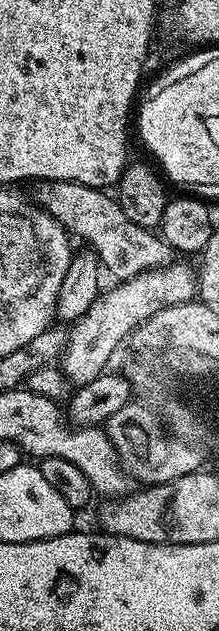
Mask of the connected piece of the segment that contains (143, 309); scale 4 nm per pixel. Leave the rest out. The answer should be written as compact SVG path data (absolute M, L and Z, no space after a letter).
M175 261L159 269L149 269L135 277L122 279L115 287L100 291L89 312L78 318L70 327L67 347L63 349L61 369L75 388L97 380L108 369L107 361L119 345L130 339L131 333L149 316L161 312L161 308L192 301L197 294L198 281L194 267Z

